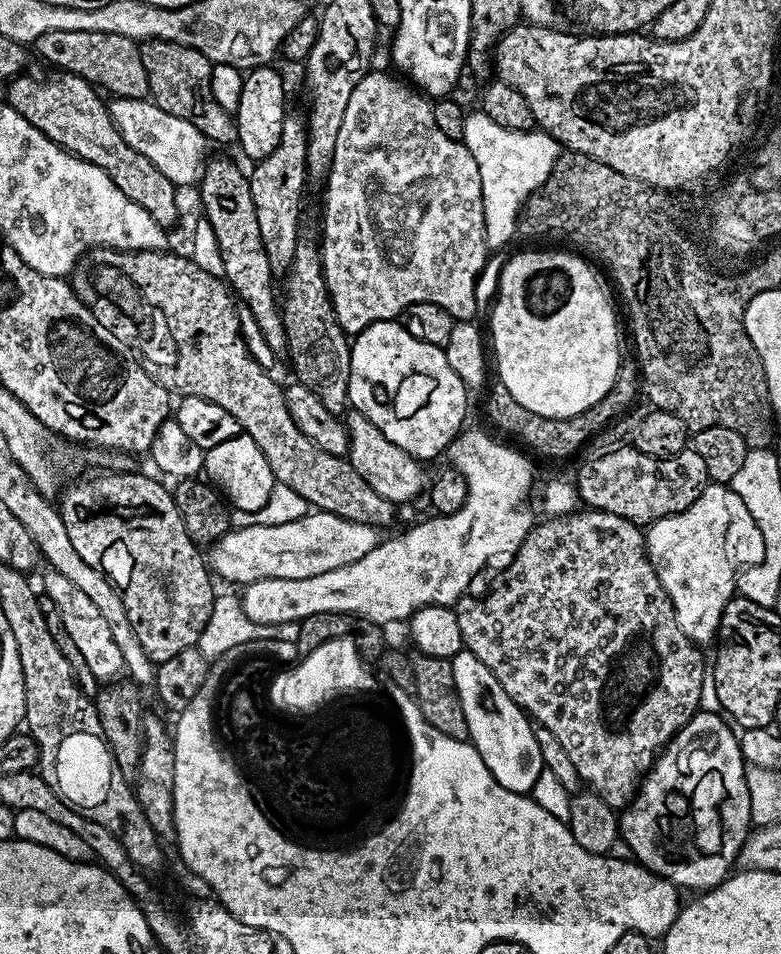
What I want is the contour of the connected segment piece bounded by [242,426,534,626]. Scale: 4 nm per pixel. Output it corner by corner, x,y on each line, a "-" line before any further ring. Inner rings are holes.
471,426
465,427
446,449
447,463
457,468
468,483
468,497
460,512
449,516
433,515
432,520
424,520
421,524
414,525
401,536
394,536
390,540
383,539
377,548
366,554
366,558
358,558
358,562
350,562
341,568
326,570
326,574
314,574
310,578
293,580
266,578
243,585
242,603
245,613
255,624
280,624
302,621
310,614
347,612
353,618
372,620
375,624
389,626
395,620
407,621
419,608
429,608
435,604
455,605
471,589
468,587
471,586
472,579
487,566
488,559
499,548
515,549
534,527
534,519
524,509
524,503
532,492
532,464
527,460
529,457
511,443
499,444
495,440
497,437
491,431
488,432

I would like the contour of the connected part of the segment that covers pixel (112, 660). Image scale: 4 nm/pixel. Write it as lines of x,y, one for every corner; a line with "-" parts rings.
51,570
45,573
43,595
48,596
54,606
58,606
62,626
66,626
66,634
70,634
74,646
78,646
82,658
86,658
86,666
90,666
90,674
94,674
97,685
103,686
121,679
126,672
122,650
118,650
118,642
114,642
110,626
106,623
106,618
102,618
102,610
98,610
94,601
83,590
78,590
78,586
70,582
70,578
62,578
62,574

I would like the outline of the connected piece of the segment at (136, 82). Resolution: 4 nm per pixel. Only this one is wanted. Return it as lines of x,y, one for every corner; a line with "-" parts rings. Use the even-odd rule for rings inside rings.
46,30
46,34
42,34
42,38
35,40
34,52
35,48
42,59
49,60
56,67
53,69
60,72
72,72
97,89
103,90
105,93
112,92
108,94
113,97
125,96
143,100
148,96
146,69
142,66
140,44
130,38
122,38
122,34
102,34
98,30

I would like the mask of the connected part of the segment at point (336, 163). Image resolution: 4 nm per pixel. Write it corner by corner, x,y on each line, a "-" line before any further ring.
369,71
362,78
362,82
354,86
354,94
350,94
350,103
346,105
346,118
342,118
342,130
338,130
338,142
334,146
332,169
326,177
328,189
324,192
324,220
328,225
324,228
324,236
322,232
320,257
324,263
324,277
334,314
345,334
360,332
379,320
396,320
409,306
418,302
442,306
442,310
446,310
446,314
450,314
453,321
471,321
476,312
476,279
484,268
484,259
490,255
484,234
482,176
478,174
478,162
474,162
474,154
463,142
446,138
446,134
438,130
434,123
432,104
415,87
409,86
403,79
395,80
384,72
376,71

